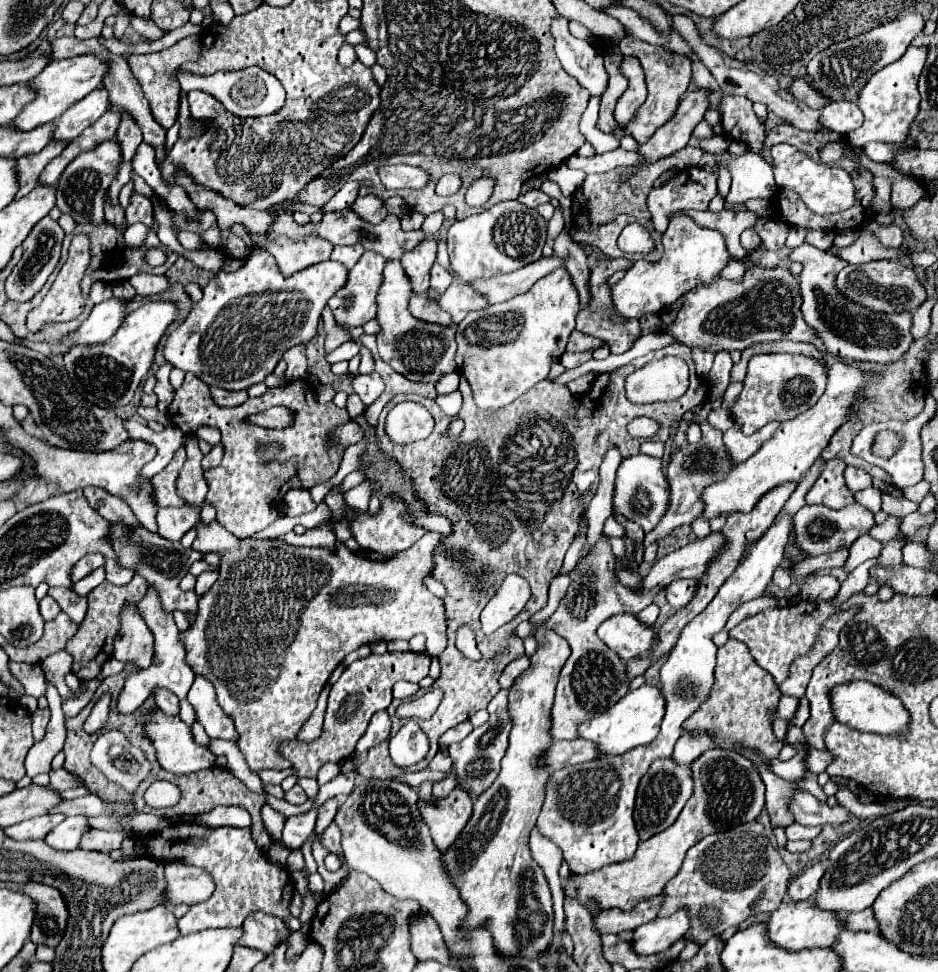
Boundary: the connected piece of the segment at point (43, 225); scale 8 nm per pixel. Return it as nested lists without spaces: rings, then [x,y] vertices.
[[[48,216],[42,218],[40,224],[36,224],[32,228],[30,236],[22,242],[22,248],[24,248],[22,260],[16,264],[16,268],[12,270],[12,274],[6,280],[6,294],[8,294],[10,300],[14,300],[14,302],[32,300],[32,296],[46,284],[46,280],[52,274],[52,270],[58,266],[62,238],[64,238],[64,230],[58,226],[56,220],[52,220]]]

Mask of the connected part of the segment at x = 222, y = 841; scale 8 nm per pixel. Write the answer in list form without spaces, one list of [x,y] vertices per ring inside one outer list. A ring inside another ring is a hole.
[[[176,824],[160,832],[160,836],[144,840],[126,840],[122,844],[124,852],[146,852],[160,862],[182,860],[186,864],[204,868],[214,876],[216,890],[202,902],[190,906],[188,914],[178,920],[180,936],[208,930],[208,928],[238,928],[242,920],[256,910],[266,914],[288,918],[290,916],[290,898],[294,884],[286,868],[268,862],[264,852],[254,844],[248,828],[202,828],[198,824]]]

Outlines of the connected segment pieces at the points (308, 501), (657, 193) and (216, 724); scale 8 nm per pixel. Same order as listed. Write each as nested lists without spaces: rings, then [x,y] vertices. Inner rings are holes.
[[[307,489],[290,490],[284,498],[284,502],[288,505],[287,516],[294,517],[298,514],[306,514],[310,510],[316,508],[316,502],[312,500],[312,496]]]
[[[698,166],[680,170],[674,180],[670,180],[670,184],[664,184],[660,188],[652,188],[648,194],[648,210],[652,214],[652,220],[656,226],[666,226],[668,218],[678,212],[678,210],[706,210],[710,200],[716,196],[718,188],[718,166],[714,166],[712,170],[698,170]]]
[[[200,676],[194,680],[194,684],[188,692],[188,702],[196,710],[196,720],[204,726],[204,730],[210,738],[222,738],[222,740],[230,740],[230,742],[238,740],[234,722],[218,706],[214,686],[208,680],[204,680]]]

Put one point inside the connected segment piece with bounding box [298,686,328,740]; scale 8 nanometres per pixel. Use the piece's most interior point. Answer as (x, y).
(311, 729)

